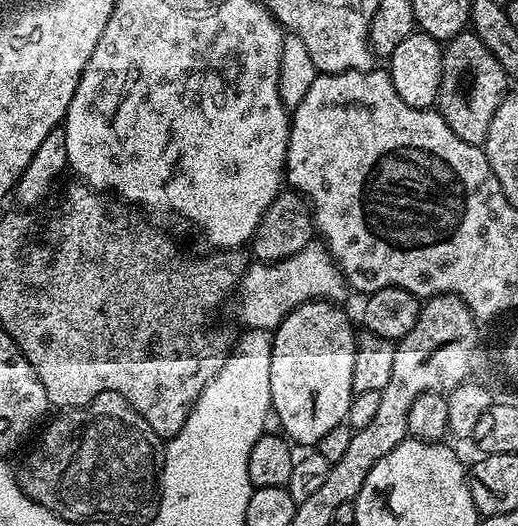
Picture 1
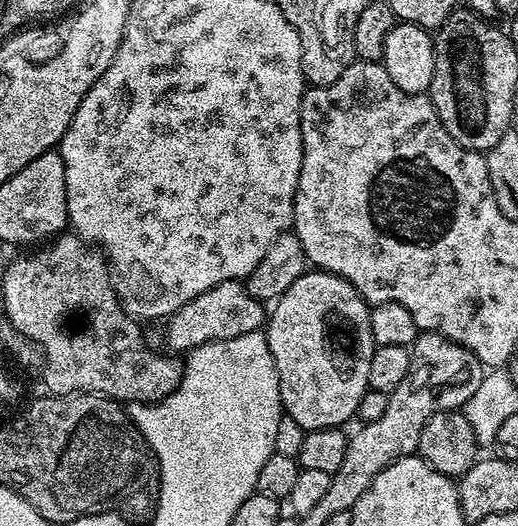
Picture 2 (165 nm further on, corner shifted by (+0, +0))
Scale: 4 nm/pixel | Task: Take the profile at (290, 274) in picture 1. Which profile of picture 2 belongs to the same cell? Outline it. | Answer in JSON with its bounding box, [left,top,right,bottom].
[168,280,266,354]

